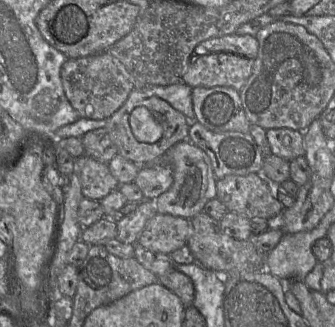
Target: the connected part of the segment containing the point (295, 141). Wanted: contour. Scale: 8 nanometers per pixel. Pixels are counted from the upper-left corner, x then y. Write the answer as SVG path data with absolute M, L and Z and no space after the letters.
M288 128L266 129L271 153L291 161L305 155L303 131Z

